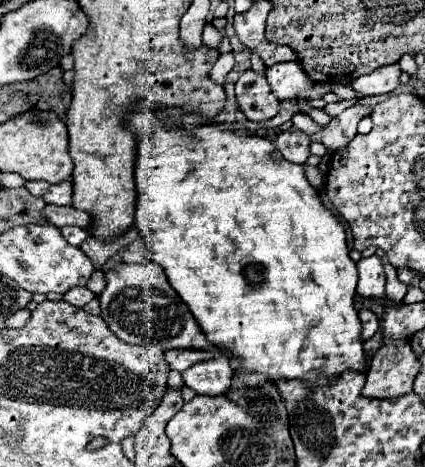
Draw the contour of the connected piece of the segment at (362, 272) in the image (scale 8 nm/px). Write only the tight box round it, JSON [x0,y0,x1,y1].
[357,254,385,298]

